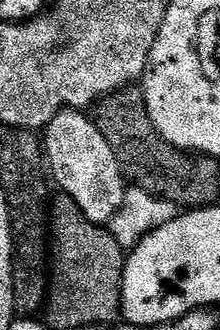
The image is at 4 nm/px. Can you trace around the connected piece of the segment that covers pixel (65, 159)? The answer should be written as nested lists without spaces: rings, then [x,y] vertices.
[[[62,109],[55,115],[43,130],[43,157],[52,180],[53,177],[57,180],[56,188],[71,195],[91,223],[108,226],[123,203],[127,182],[115,159],[115,151],[107,147],[107,139],[103,139],[96,120],[85,116],[89,115],[76,109]]]

